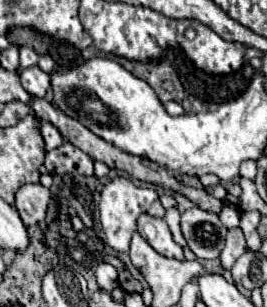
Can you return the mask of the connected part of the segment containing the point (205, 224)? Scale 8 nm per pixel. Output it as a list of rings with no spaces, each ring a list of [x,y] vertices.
[[[199,207],[181,213],[181,231],[189,249],[201,259],[215,259],[225,247],[225,225],[215,213]]]

